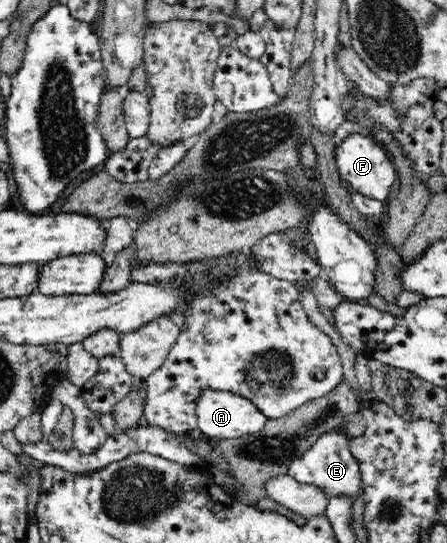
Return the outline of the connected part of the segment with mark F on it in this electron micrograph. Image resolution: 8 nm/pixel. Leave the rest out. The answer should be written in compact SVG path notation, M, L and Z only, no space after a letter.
M350 133L340 145L335 147L335 158L341 177L354 192L361 193L373 200L386 202L392 191L392 185L396 181L397 171L379 143L377 144L376 141L362 133Z

